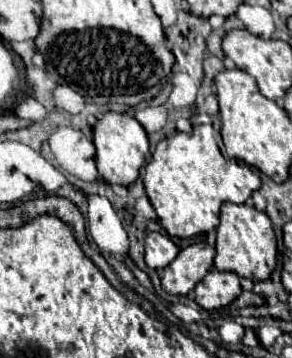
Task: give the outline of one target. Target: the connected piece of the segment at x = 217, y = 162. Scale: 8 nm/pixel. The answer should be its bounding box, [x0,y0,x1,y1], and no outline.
[145,125,261,239]

